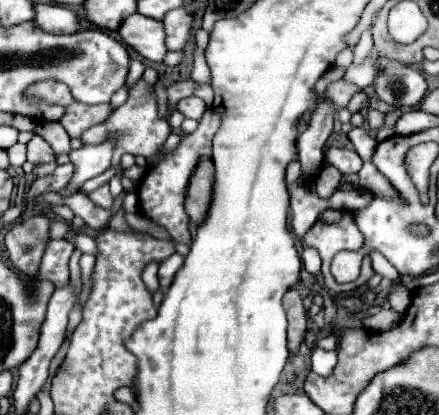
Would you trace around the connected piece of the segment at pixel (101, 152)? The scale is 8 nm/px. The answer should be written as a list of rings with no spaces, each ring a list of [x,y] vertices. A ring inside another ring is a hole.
[[[108,139],[100,145],[82,145],[80,149],[72,151],[70,161],[74,163],[74,175],[68,183],[68,189],[76,193],[80,191],[84,181],[104,173],[110,167],[112,147],[114,147],[114,141]]]

